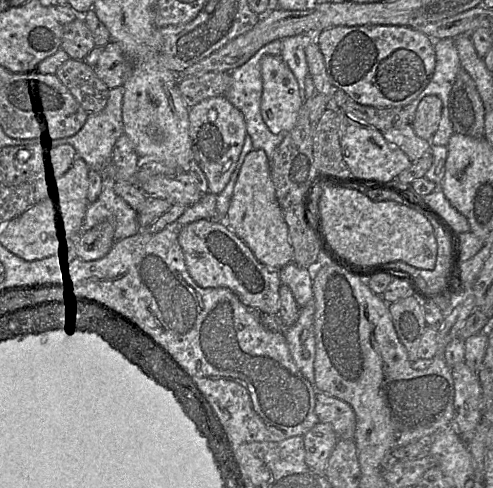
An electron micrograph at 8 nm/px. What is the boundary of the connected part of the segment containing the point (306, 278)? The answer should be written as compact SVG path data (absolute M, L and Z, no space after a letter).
M289 263L278 270L281 284L288 286L297 305L302 308L313 298L313 271L314 268L303 268L295 263Z

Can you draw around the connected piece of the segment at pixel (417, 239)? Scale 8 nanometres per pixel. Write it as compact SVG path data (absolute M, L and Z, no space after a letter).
M324 189L318 207L326 238L333 249L362 266L402 262L417 269L432 270L436 263L438 234L430 220L395 193L372 190L372 196L385 198L385 201L373 202L357 189Z

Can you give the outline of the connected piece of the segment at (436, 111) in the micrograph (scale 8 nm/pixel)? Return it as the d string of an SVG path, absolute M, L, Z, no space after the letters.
M435 95L424 97L419 103L412 122L415 134L431 142L442 116L442 102Z

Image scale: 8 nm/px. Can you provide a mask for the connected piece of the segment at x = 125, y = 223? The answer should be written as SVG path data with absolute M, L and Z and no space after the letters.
M103 177L100 195L96 201L89 204L85 212L83 232L105 220L114 225L116 241L133 236L141 230L137 211L115 193L115 183L114 179Z

